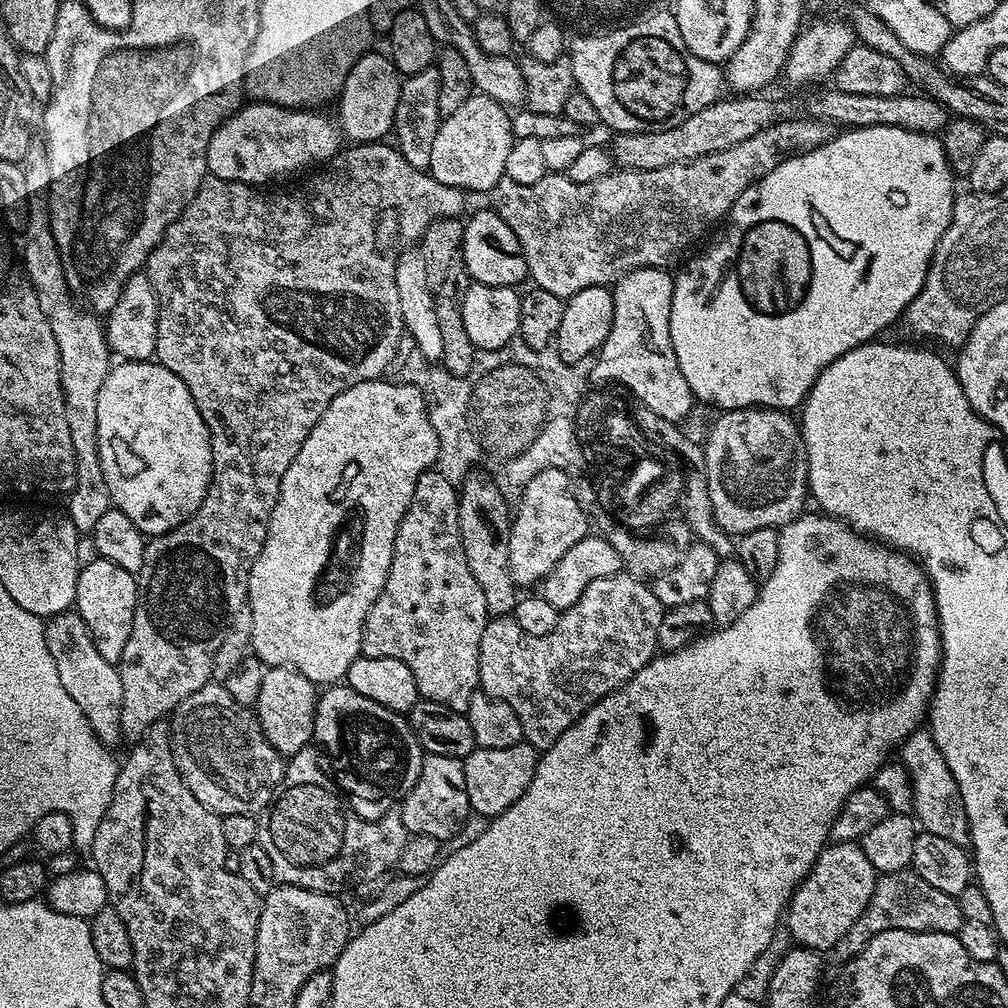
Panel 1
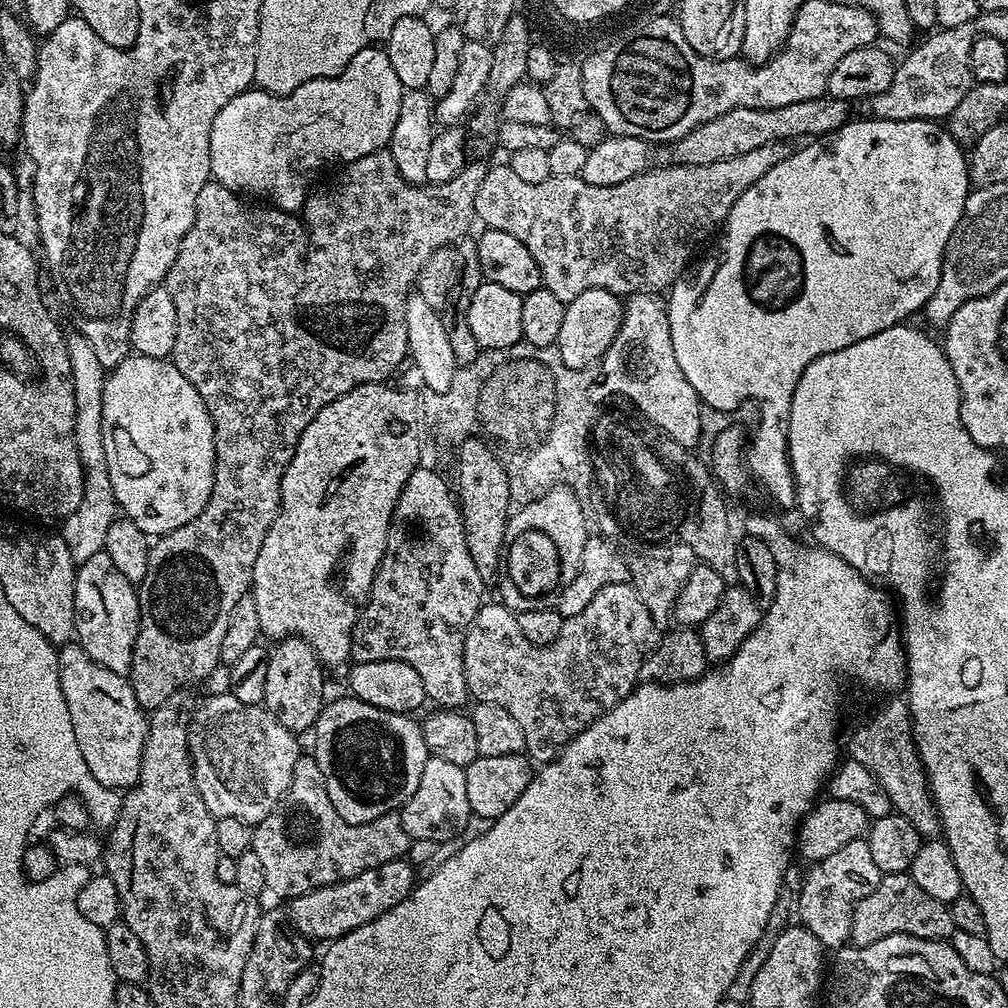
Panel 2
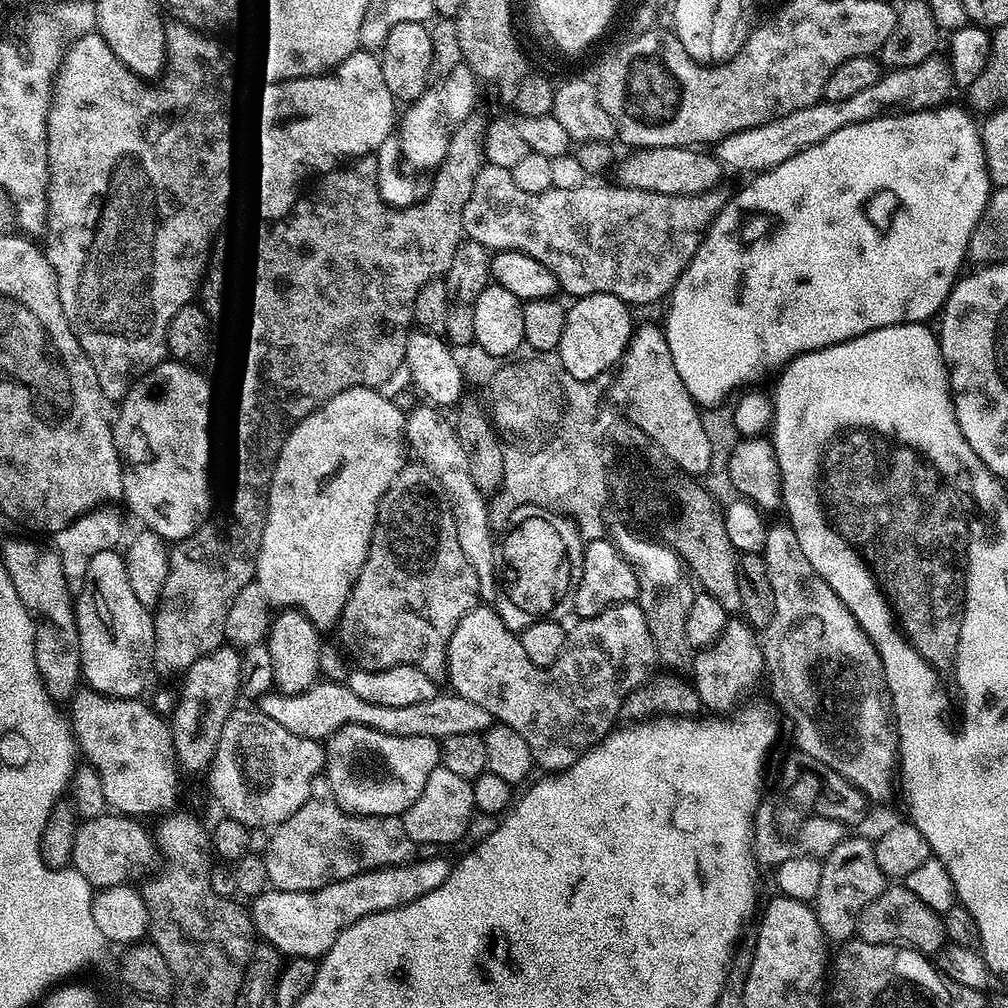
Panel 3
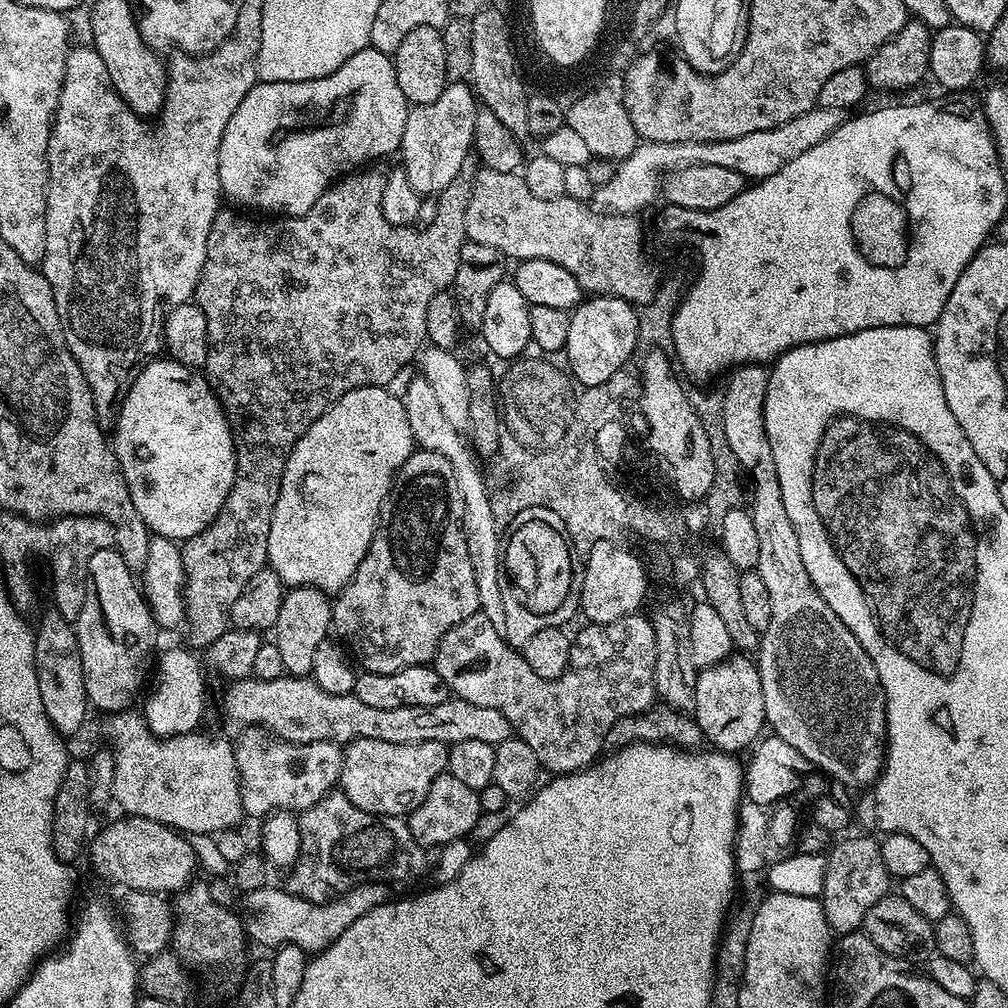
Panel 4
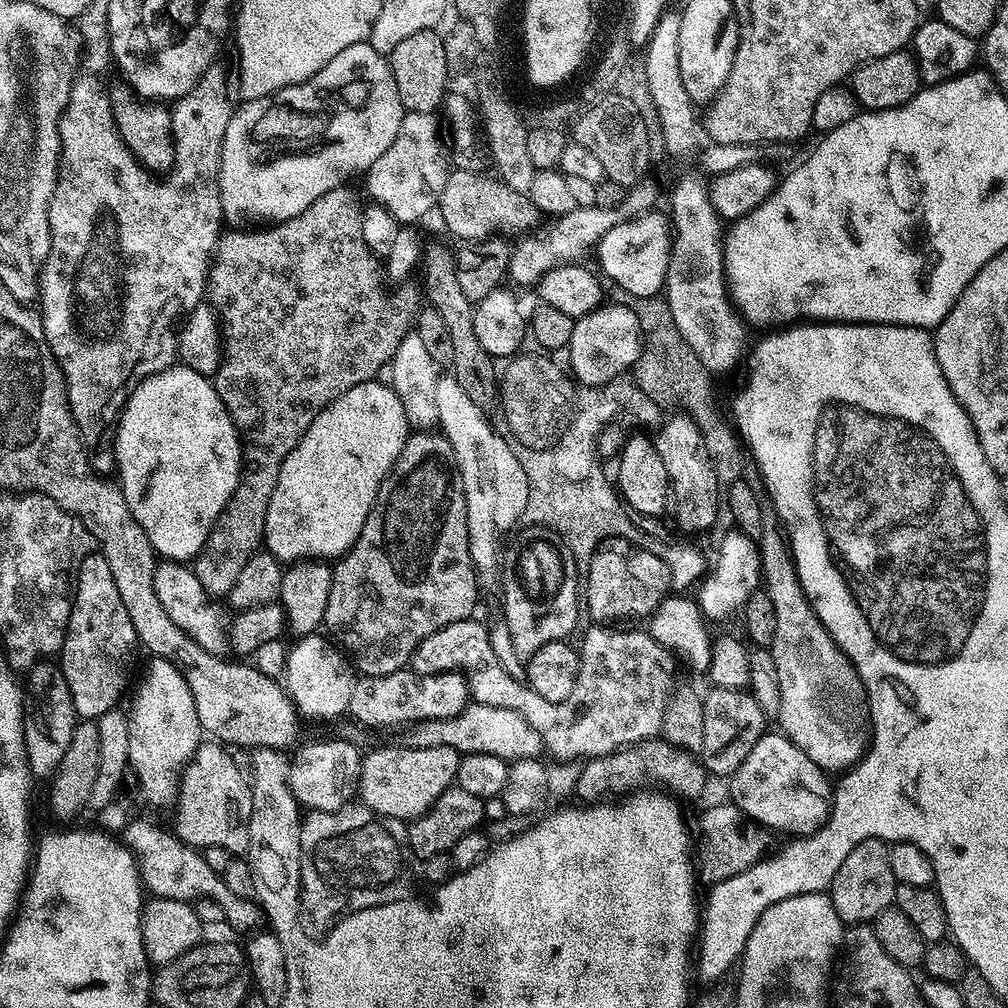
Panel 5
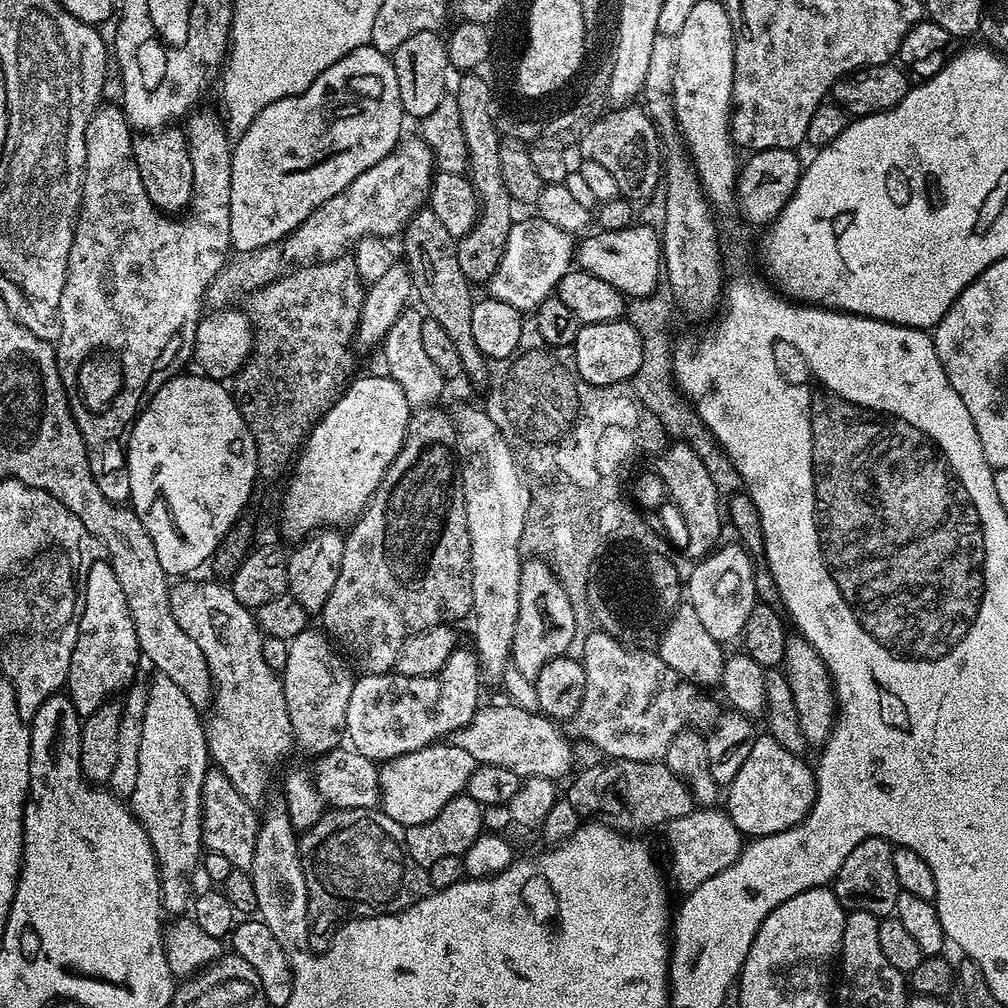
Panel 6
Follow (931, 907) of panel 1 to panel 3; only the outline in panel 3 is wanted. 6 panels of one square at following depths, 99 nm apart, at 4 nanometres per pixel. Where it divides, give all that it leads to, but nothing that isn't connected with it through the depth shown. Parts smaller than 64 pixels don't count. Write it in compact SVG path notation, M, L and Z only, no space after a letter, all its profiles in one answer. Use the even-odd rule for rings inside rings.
M900 882L889 883L874 902L860 911L856 919L856 936L867 944L895 944L925 954L939 952L946 943L943 915L930 910L922 898Z

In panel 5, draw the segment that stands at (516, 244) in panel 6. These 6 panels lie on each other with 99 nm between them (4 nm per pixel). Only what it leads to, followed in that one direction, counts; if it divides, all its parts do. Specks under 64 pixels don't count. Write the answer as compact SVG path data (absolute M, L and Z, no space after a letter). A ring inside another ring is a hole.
M598 205L576 207L570 214L557 216L546 233L525 237L520 245L512 248L512 261L508 263L510 280L516 284L535 286L540 283L540 277L560 264L570 264L581 259L584 251L595 249L601 238L622 219L617 209L602 209Z

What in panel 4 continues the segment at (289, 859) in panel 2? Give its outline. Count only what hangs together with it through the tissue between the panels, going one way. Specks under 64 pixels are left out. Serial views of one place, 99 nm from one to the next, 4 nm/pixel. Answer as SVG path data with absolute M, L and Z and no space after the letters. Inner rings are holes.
M329 792L314 806L299 813L300 856L287 873L287 891L303 900L323 904L325 900L332 900L341 892L350 892L361 886L393 886L392 884L404 884L407 880L419 881L425 875L426 864L416 864L418 870L412 870L408 866L408 858L404 856L392 856L392 860L376 864L368 862L368 858L360 854L362 848L376 846L376 840L368 840L374 836L366 836L366 832L376 828L388 832L388 824L399 822L400 819L398 816L375 816L366 810L358 810L358 806L354 806L354 802L350 802L350 798L346 798L343 792Z

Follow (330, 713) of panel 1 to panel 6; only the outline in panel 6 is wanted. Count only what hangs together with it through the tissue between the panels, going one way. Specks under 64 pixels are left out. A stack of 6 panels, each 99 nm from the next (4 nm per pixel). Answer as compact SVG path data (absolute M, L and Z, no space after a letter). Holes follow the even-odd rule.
M451 742L428 744L422 750L402 754L393 760L383 761L380 770L379 807L394 822L405 828L430 822L452 798L461 795L470 782L470 774L478 767L467 750Z

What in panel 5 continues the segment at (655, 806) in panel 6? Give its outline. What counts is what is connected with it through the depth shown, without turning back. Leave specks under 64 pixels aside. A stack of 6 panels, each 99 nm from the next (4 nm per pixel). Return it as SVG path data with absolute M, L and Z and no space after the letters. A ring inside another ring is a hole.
M663 738L640 740L636 744L629 744L627 748L617 748L616 751L605 756L593 756L584 766L580 777L576 780L576 792L586 802L601 801L609 797L606 795L610 792L624 794L639 786L648 785L661 786L685 801L696 800L703 794L704 787L710 781L710 776L705 771L699 755L688 752L685 748L679 748Z

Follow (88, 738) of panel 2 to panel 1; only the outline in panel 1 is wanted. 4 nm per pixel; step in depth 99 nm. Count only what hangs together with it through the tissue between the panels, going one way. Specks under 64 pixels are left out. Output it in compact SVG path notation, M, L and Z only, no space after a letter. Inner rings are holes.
M75 610L51 617L43 625L42 630L46 634L46 650L50 650L56 663L58 678L62 678L62 686L66 686L66 694L70 694L74 702L78 702L78 710L86 714L86 722L90 722L90 730L94 730L96 737L105 746L118 743L122 740L120 715L124 705L119 667L106 662L106 658L98 654L98 646L94 646L86 622L82 622L80 613Z

